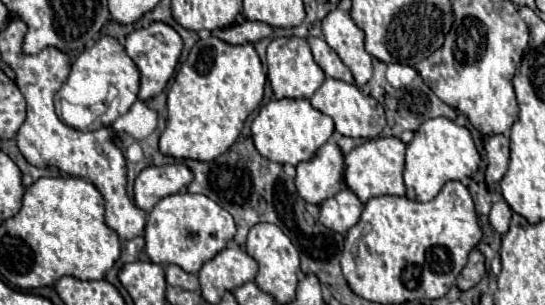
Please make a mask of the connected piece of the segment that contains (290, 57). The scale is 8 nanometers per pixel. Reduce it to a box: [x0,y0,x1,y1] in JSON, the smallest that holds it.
[268,38,324,98]

